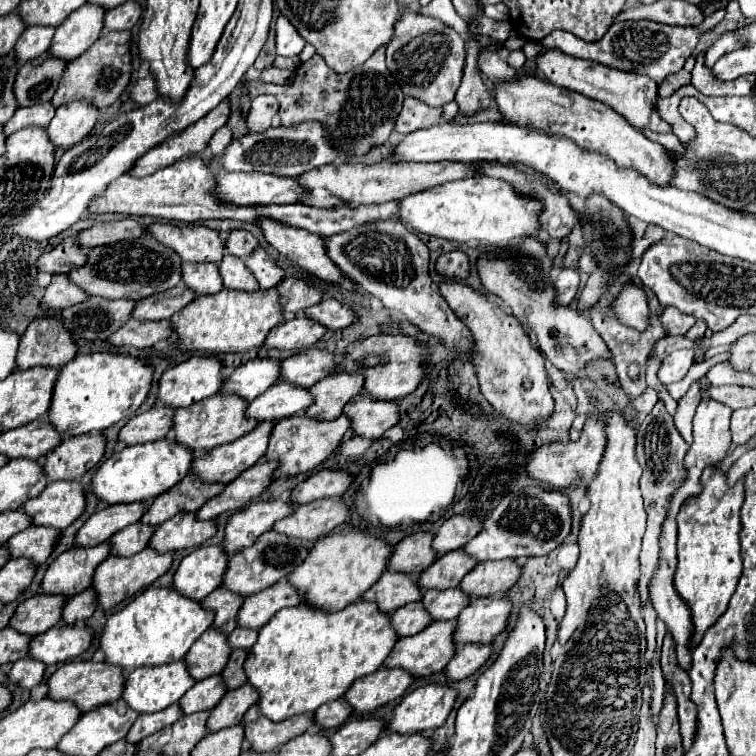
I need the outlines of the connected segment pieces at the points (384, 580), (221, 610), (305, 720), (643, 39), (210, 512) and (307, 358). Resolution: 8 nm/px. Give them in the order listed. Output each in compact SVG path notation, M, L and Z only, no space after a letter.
M385 571L381 575L381 579L361 595L361 599L377 603L377 607L383 613L391 613L391 611L395 611L397 607L401 607L405 603L419 601L421 595L423 593L417 589L411 575Z
M217 587L213 593L209 593L201 601L201 607L215 615L213 627L219 629L221 633L229 635L237 627L235 615L237 615L237 607L241 607L241 599L243 597L231 593L227 589L223 589L223 587Z
M251 705L249 711L245 713L241 725L245 729L245 741L251 743L251 749L265 753L265 751L273 751L281 743L305 733L313 725L313 717L297 715L293 719L275 723L271 719L265 719L263 715L257 715L257 707Z
M715 11L713 15L705 17L705 21L699 27L675 27L675 25L663 25L655 21L619 21L619 23L613 23L599 41L587 43L569 31L553 31L551 35L543 37L537 43L541 47L559 47L567 55L589 59L613 69L647 75L655 83L661 83L667 75L673 75L683 69L685 59L693 53L697 45L697 35L701 31L715 27L723 17L725 17L725 11Z
M261 461L261 463L253 465L251 469L243 471L237 479L227 483L219 495L211 497L209 503L205 503L197 511L197 521L209 521L225 511L243 509L253 497L257 497L261 491L265 491L265 487L271 483L269 475L273 473L273 467L277 467L277 463Z
M307 349L303 353L291 355L279 365L279 381L289 381L299 387L311 387L319 379L335 371L333 355L325 349Z

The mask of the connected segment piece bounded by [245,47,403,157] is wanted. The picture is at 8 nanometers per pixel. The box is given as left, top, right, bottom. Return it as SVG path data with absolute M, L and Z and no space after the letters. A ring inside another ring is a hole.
M379 47L367 59L367 63L343 75L335 73L321 59L321 55L313 55L309 61L295 69L291 83L275 85L245 79L245 87L249 91L249 99L255 99L261 93L269 93L279 101L281 127L297 127L305 121L319 121L325 127L325 135L333 147L337 147L337 151L347 157L359 157L371 147L387 143L403 103L403 91L399 83L385 67L385 47Z

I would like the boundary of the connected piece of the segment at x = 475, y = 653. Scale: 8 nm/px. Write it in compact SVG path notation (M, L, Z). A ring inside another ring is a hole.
M461 645L461 649L457 649L453 659L447 663L445 677L449 681L461 681L469 677L487 661L489 651L489 645Z

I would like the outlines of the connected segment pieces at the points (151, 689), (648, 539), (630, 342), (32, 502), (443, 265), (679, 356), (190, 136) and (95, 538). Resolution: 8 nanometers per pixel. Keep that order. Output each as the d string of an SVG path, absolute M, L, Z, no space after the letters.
M173 661L173 663L161 665L161 667L139 667L137 671L127 673L121 699L137 713L155 713L155 711L161 711L161 709L177 703L193 683L195 681L187 673L185 661Z
M657 401L657 405L643 419L643 423L637 431L637 447L635 447L637 461L643 467L641 491L643 491L645 511L647 511L647 531L643 535L643 549L641 549L641 577L637 583L639 595L641 595L641 609L645 609L645 603L649 599L649 583L659 567L659 555L661 555L659 537L661 537L661 527L663 527L663 521L665 521L669 505L671 505L671 497L685 483L685 477L687 477L687 467L683 461L687 451L689 451L689 445L679 435L677 427L673 423L673 417L665 409L665 403Z
M647 289L647 295L649 295L649 305L651 305L651 313L653 313L653 317L651 317L651 323L649 323L649 327L647 327L647 331L645 331L645 333L639 333L639 331L635 331L635 329L631 329L631 327L621 325L621 323L617 321L617 317L613 317L613 313L599 313L599 311L593 311L593 313L591 313L593 327L595 327L595 329L597 329L597 333L603 337L603 341L605 341L605 343L607 343L607 347L609 347L609 351L613 353L613 363L615 363L615 369L617 369L619 383L621 383L623 391L625 391L627 395L631 395L631 397L639 395L641 391L637 389L637 381L633 381L633 379L627 375L627 367L629 367L631 363L639 363L639 361L643 361L643 363L645 363L645 361L647 361L647 357L649 357L649 351L651 351L653 343L665 335L665 331L663 331L661 323L657 321L659 301L657 301L657 297L653 295L653 291L649 291L649 289Z
M53 481L47 483L41 495L29 499L23 511L37 527L65 529L85 509L85 495L79 481Z
M451 251L451 253L443 253L437 259L435 271L443 279L467 279L471 265L469 265L469 259L465 257L463 251Z
M681 349L681 351L673 351L669 353L661 365L659 365L659 381L661 383L675 383L681 381L683 375L687 373L687 369L693 363L693 351L691 349Z
M229 101L221 103L211 113L207 113L203 119L189 125L185 131L181 131L181 135L167 139L167 141L159 143L157 147L153 147L151 151L147 151L135 163L131 175L133 177L147 177L147 175L159 171L161 167L167 167L183 157L189 157L191 153L203 151L207 147L209 139L213 137L213 133L225 125L227 117L229 117Z
M129 503L129 505L107 505L105 509L99 509L93 513L85 525L75 535L77 547L93 547L99 543L105 543L113 533L125 529L127 525L133 525L141 519L141 511L147 507L141 503Z

